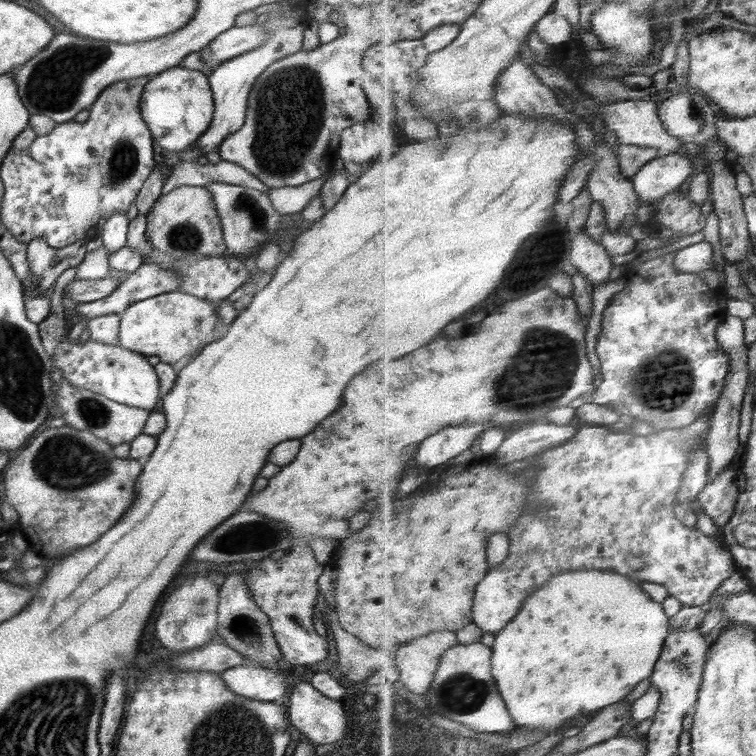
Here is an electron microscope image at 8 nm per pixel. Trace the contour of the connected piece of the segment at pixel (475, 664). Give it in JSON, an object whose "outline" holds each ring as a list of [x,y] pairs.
{"outline":[[[482,642],[460,644],[446,652],[437,673],[433,688],[425,700],[432,700],[432,708],[440,710],[452,721],[467,725],[478,733],[507,734],[506,730],[518,729],[508,704],[504,702],[493,675],[493,647]]]}

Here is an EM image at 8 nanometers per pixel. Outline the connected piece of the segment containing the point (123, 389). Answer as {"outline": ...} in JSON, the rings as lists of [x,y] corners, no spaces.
{"outline":[[[68,335],[62,338],[62,341],[54,348],[54,368],[58,368],[62,372],[62,376],[68,384],[72,384],[74,388],[83,388],[96,394],[105,396],[110,400],[136,408],[146,409],[152,412],[158,402],[158,389],[160,382],[158,382],[158,375],[154,370],[154,366],[148,363],[145,355],[139,352],[134,352],[118,345],[110,345],[102,343],[102,341],[94,341],[87,335],[76,340],[78,343],[70,343]]]}

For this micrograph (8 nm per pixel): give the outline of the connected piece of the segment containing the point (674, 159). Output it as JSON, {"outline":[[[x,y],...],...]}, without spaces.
{"outline":[[[672,153],[652,160],[633,178],[635,190],[645,205],[653,205],[680,189],[694,174],[690,156]]]}

